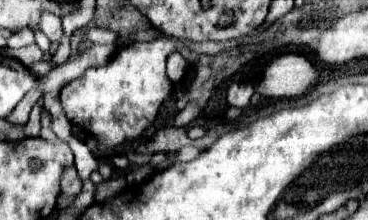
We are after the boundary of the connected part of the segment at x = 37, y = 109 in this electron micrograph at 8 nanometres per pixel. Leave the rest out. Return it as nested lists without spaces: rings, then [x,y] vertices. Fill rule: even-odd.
[[[35,105],[29,116],[28,122],[25,124],[25,135],[26,137],[38,137],[41,130],[41,113],[43,111],[43,106]]]

